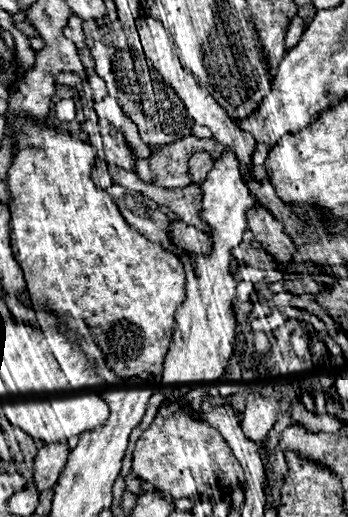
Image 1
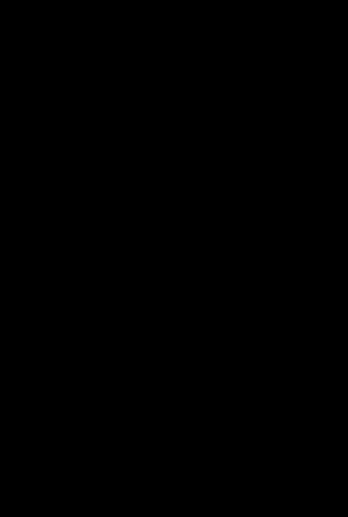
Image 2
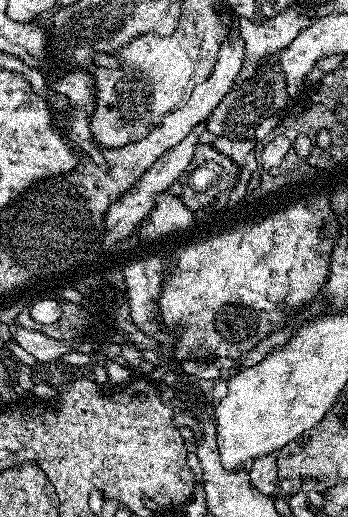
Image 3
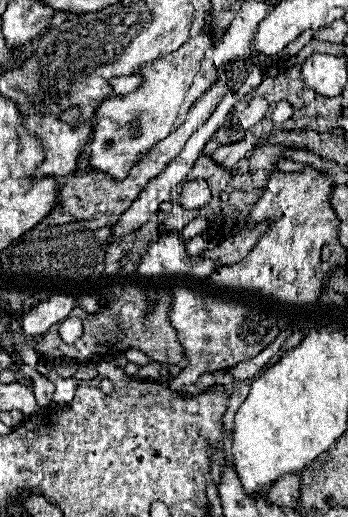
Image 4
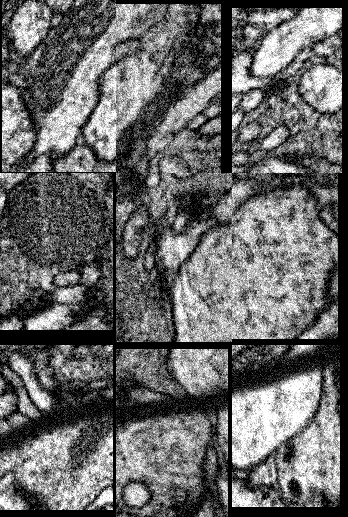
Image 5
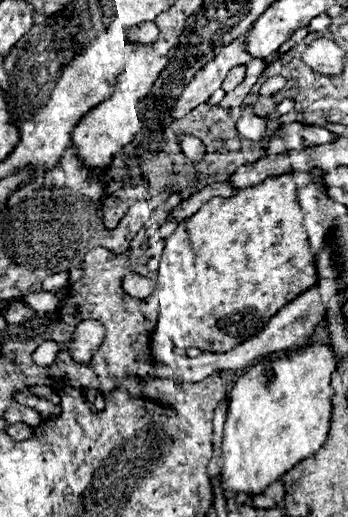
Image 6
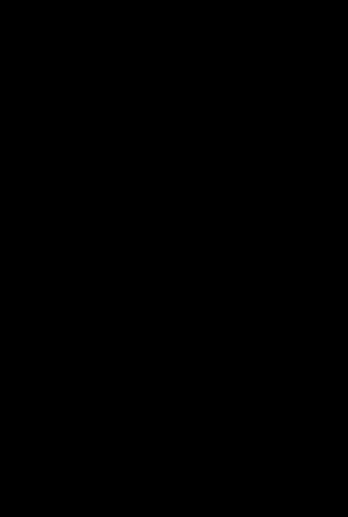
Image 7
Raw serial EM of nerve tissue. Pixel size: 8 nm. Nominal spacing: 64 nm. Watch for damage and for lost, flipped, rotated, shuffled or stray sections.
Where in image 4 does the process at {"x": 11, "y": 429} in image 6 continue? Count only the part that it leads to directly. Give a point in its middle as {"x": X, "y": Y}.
{"x": 12, "y": 419}

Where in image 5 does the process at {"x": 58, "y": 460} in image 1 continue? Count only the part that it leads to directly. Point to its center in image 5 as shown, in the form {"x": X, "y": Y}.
{"x": 267, "y": 474}

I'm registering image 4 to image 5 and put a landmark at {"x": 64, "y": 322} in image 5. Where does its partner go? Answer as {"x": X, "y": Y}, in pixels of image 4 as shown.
{"x": 57, "y": 310}

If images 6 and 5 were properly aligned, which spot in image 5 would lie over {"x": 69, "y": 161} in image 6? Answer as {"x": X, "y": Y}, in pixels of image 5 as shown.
{"x": 76, "y": 164}

